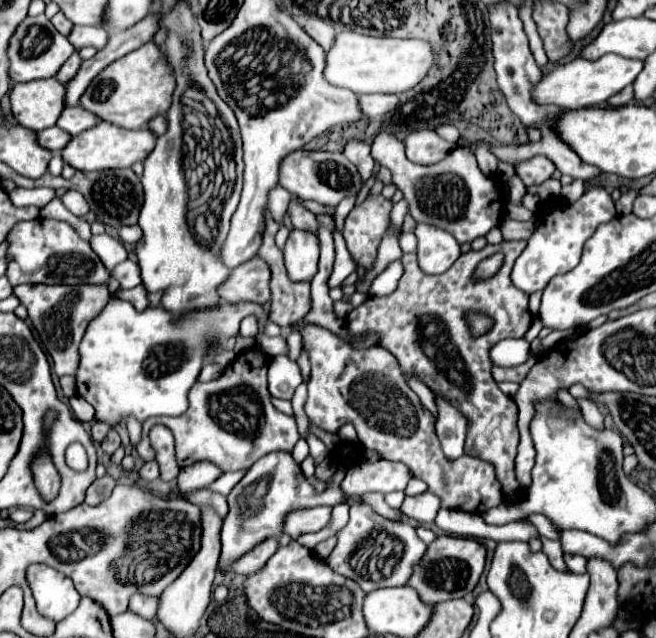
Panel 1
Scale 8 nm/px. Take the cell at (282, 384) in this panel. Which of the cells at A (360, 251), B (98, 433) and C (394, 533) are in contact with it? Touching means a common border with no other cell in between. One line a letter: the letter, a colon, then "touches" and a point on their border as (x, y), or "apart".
A: apart
B: touches (278, 354)
C: apart

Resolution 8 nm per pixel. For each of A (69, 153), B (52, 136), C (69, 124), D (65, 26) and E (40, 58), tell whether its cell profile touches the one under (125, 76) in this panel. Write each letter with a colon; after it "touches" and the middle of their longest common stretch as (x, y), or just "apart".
A: touches (121, 126)
B: apart
C: touches (88, 110)
D: apart
E: apart

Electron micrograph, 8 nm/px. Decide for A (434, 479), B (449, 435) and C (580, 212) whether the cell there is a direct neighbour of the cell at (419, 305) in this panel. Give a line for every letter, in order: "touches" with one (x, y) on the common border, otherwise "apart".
A: touches (494, 471)
B: touches (461, 414)
C: touches (511, 271)

